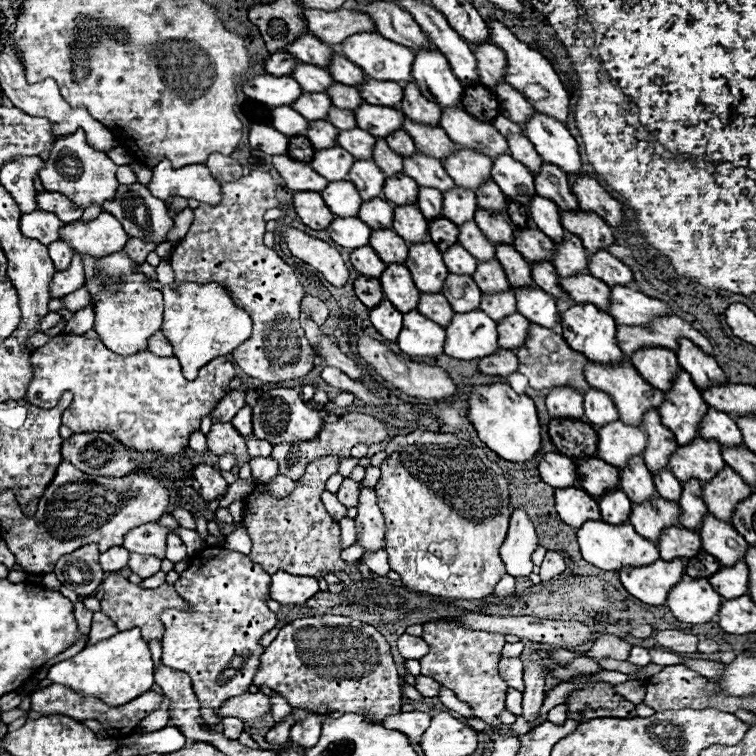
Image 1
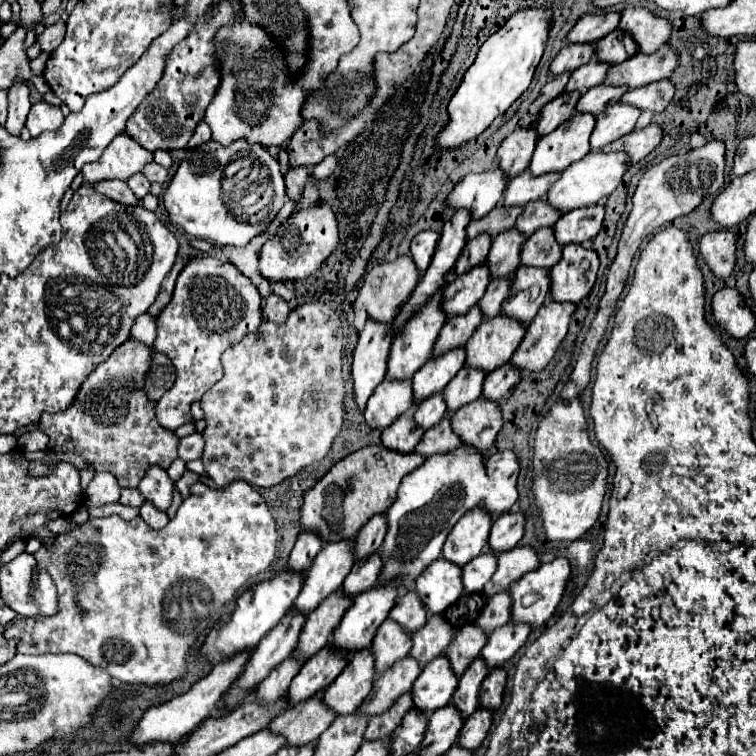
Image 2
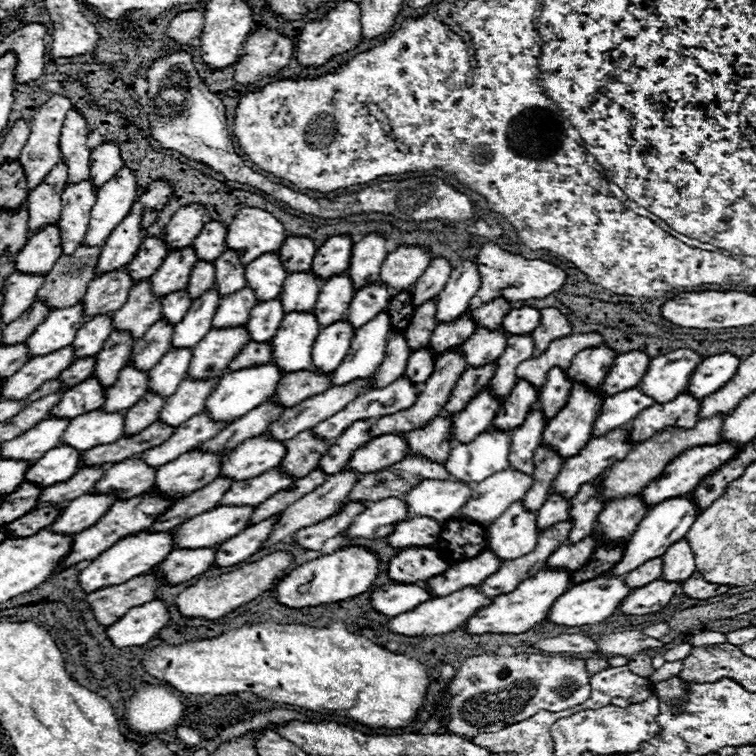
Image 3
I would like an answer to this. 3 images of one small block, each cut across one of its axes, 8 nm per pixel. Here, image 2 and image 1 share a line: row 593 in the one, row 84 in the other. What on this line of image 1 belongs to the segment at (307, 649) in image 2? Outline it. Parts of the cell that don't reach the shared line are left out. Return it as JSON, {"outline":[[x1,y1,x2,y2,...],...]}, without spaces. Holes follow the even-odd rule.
{"outline":[[336,82,336,86,332,86,332,90,328,90,328,96,332,98,332,104,342,110,356,110,358,106,364,104,364,98,360,96,360,92,356,88,340,86,338,82]]}

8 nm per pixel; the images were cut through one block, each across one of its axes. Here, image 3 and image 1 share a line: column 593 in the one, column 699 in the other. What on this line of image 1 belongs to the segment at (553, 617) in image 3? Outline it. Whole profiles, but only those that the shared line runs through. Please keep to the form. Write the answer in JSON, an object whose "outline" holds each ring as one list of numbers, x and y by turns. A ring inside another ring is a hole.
{"outline":[[682,580,676,590,668,596,668,608,672,614,686,624,714,622,720,612,722,598,710,586,708,580]]}

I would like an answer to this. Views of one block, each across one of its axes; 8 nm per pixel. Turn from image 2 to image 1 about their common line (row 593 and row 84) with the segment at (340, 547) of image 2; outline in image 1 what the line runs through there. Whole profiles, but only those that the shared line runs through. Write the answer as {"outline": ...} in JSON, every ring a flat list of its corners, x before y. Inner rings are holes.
{"outline":[[296,66,296,74,292,74,292,78,298,80,300,88,310,94,326,92,334,84,332,74,328,70,320,70,320,66]]}

